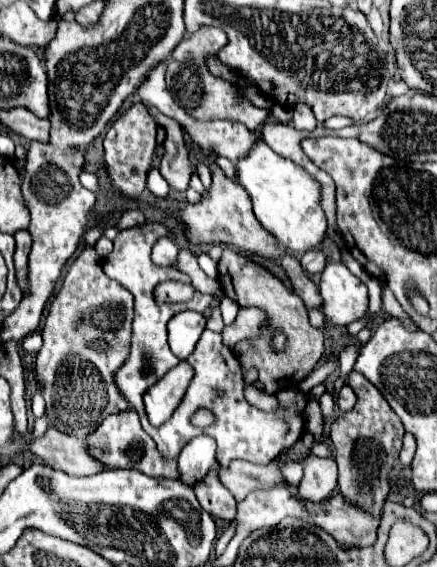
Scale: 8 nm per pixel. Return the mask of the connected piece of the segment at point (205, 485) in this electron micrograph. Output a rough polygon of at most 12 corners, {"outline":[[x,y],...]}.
{"outline":[[210,468],[194,486],[200,506],[212,516],[234,520],[236,500]]}

